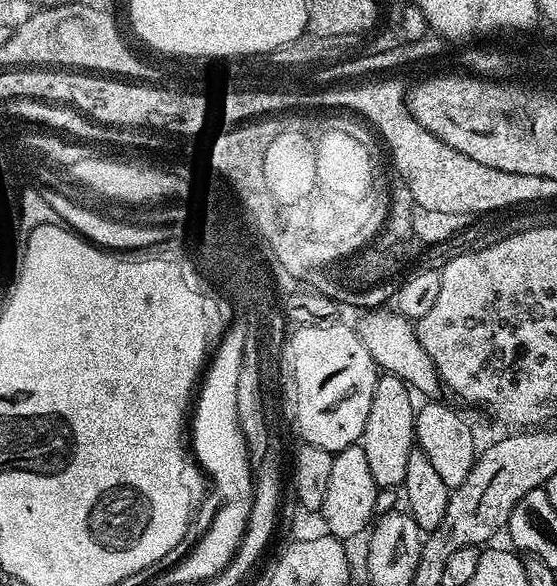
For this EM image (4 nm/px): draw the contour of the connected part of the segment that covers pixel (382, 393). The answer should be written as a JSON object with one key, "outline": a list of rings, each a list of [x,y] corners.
{"outline":[[[385,373],[378,378],[371,397],[371,413],[367,413],[367,425],[359,446],[367,453],[371,477],[375,477],[379,489],[400,488],[407,477],[407,457],[415,450],[415,402],[412,397],[409,384],[398,375]]]}

